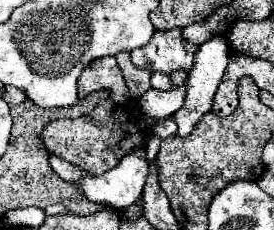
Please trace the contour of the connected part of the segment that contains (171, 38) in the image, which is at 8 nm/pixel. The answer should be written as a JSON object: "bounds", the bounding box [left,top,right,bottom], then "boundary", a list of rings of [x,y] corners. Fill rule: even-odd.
{"bounds":[131,28,197,74],"boundary":[[[173,28],[173,30],[159,30],[151,36],[147,46],[135,48],[131,52],[131,62],[137,68],[151,70],[151,72],[163,72],[163,74],[173,74],[177,70],[189,72],[195,54],[197,54],[195,44],[187,42],[183,38],[183,28]]]}

